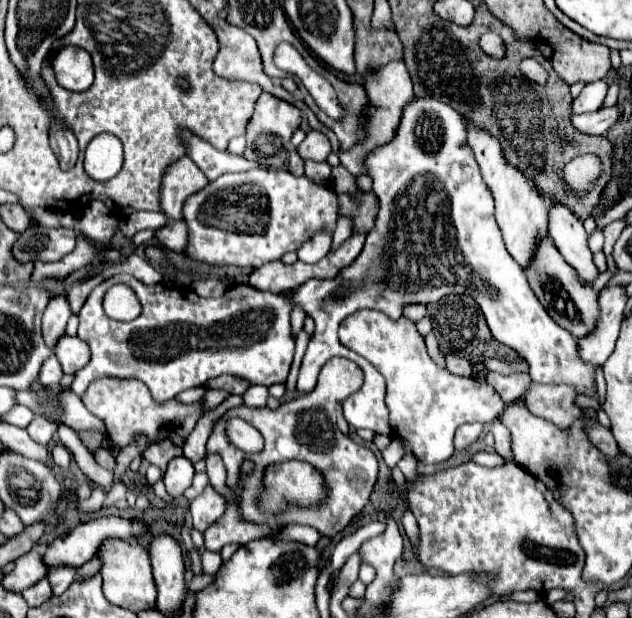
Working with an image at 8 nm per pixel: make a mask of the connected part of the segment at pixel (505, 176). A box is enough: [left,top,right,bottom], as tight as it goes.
[467,122,547,268]

